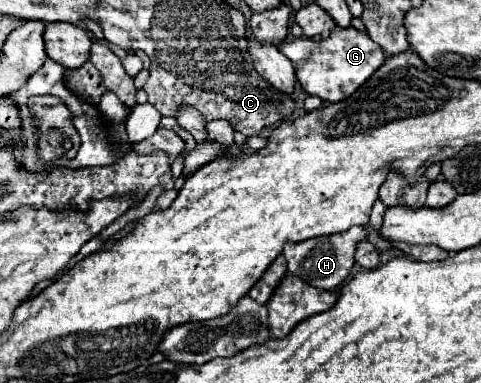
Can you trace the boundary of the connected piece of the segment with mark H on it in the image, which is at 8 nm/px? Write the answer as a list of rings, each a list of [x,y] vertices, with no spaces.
[[[350,227],[344,233],[336,233],[336,235],[328,235],[328,237],[320,237],[320,239],[308,239],[308,241],[296,243],[296,245],[286,245],[284,257],[288,261],[288,271],[312,287],[326,289],[326,291],[336,289],[338,285],[344,283],[350,269],[354,267],[352,259],[354,259],[356,245],[360,241],[366,241],[364,227]]]

